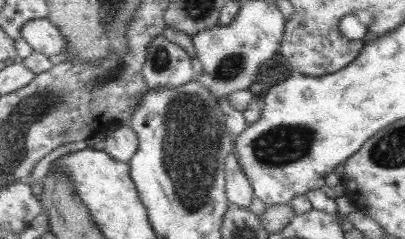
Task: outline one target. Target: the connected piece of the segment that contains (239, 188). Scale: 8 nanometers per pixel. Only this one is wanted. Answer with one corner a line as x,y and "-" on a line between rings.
236,147
227,157
225,167
228,200
239,207
249,207
255,196
254,187
240,164

